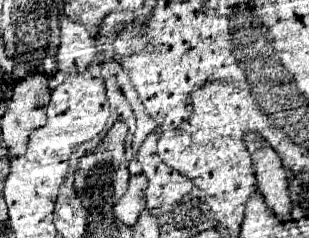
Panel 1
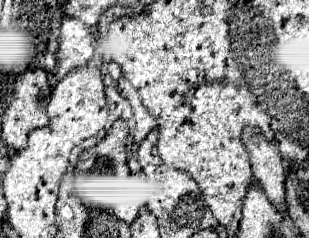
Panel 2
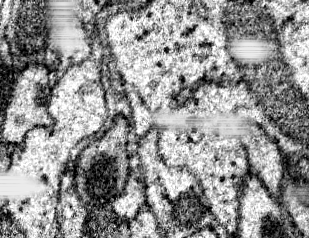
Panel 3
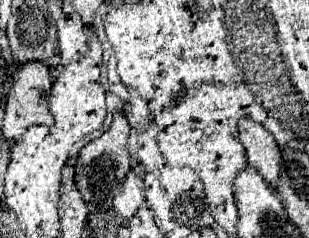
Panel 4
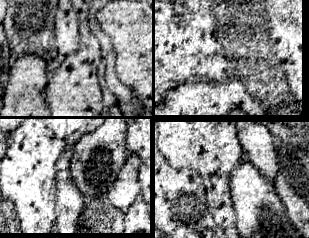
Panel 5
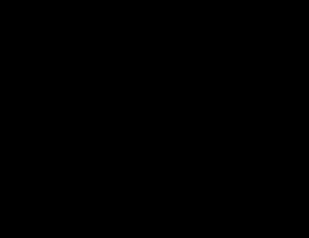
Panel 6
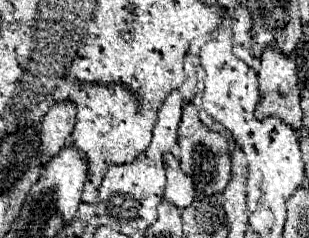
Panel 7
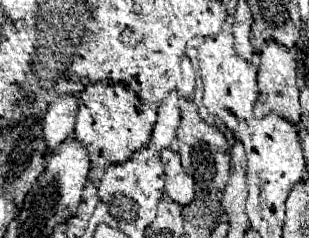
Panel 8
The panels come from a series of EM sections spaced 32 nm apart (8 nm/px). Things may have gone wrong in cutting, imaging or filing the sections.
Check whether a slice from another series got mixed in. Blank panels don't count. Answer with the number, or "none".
none

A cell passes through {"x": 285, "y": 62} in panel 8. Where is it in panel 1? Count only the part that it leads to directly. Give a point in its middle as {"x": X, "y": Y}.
{"x": 30, "y": 96}

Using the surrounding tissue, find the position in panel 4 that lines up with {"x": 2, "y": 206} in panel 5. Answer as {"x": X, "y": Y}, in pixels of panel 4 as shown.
{"x": 7, "y": 211}

